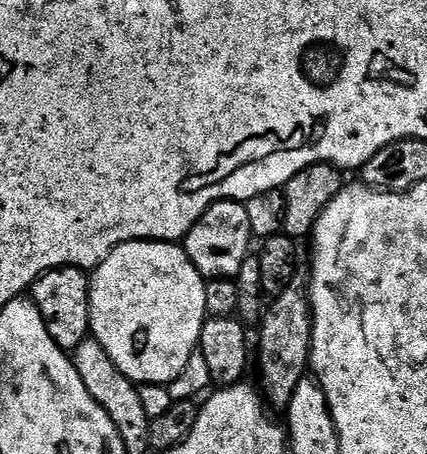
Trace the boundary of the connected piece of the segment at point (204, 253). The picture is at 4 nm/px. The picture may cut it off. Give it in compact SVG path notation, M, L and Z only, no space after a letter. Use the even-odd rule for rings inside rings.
M219 200L195 222L184 238L183 247L201 276L209 280L233 280L239 274L243 262L251 255L249 240L253 239L244 203L239 200Z

